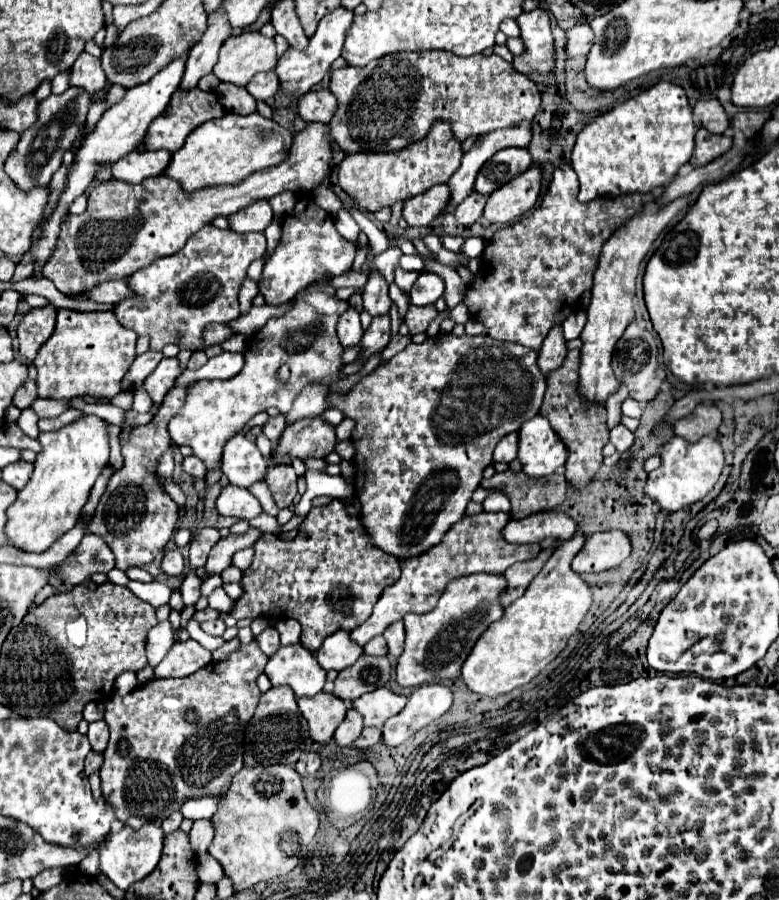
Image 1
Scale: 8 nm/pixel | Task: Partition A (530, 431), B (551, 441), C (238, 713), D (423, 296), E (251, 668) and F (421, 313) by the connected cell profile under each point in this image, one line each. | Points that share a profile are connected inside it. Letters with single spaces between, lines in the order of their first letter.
A B
C E
D
F

